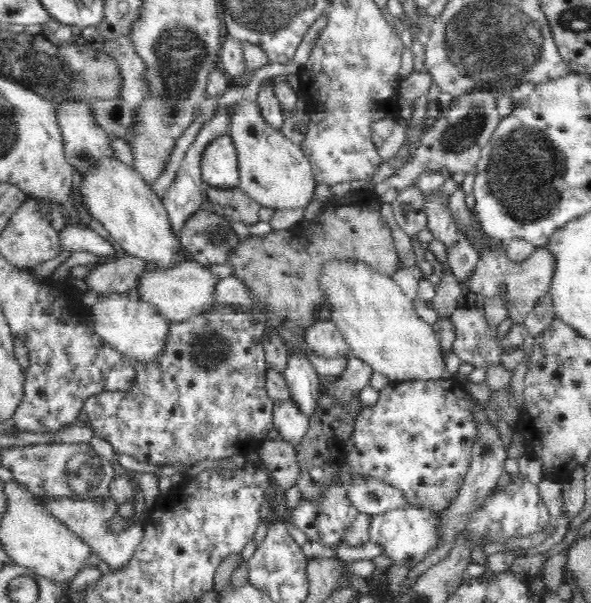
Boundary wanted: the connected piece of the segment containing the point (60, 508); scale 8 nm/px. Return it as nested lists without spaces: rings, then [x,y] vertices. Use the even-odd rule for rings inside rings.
[[[112,494],[102,495],[96,500],[61,500],[46,504],[55,515],[79,540],[88,548],[91,556],[101,560],[103,567],[117,568],[126,565],[133,554],[137,543],[141,540],[141,528],[133,526],[131,534],[115,531],[113,522],[119,515],[120,505],[114,501]]]

